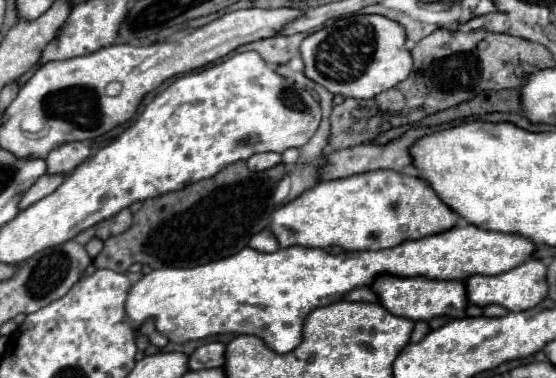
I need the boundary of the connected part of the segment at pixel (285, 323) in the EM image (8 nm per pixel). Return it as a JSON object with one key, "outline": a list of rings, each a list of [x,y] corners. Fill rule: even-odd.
{"outline":[[[455,225],[443,233],[435,233],[429,237],[405,241],[393,249],[383,251],[359,251],[359,253],[341,253],[331,255],[323,249],[311,249],[301,245],[291,245],[285,249],[277,249],[275,253],[261,253],[251,247],[241,249],[233,257],[223,257],[221,261],[211,261],[209,265],[199,265],[193,269],[155,269],[145,275],[139,283],[135,283],[129,291],[125,309],[131,325],[137,329],[145,319],[153,317],[155,327],[169,341],[187,343],[211,335],[237,333],[237,335],[257,335],[261,337],[273,351],[289,353],[301,343],[301,329],[305,317],[317,309],[339,301],[345,293],[355,287],[371,285],[377,275],[391,273],[399,277],[427,277],[427,279],[467,279],[471,275],[497,275],[505,273],[521,263],[525,263],[535,251],[535,243],[521,235],[495,233],[485,231],[475,225]]]}

